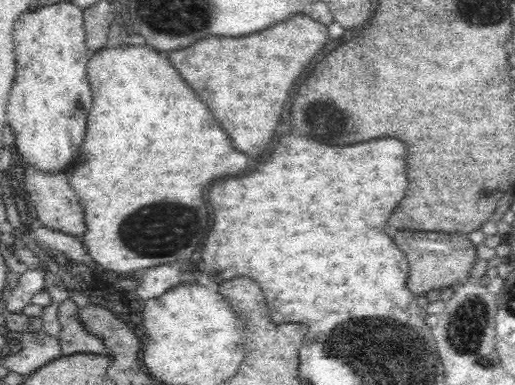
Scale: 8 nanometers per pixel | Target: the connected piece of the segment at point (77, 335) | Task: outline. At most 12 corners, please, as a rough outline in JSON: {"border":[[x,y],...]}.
{"border":[[67,298],[58,306],[61,354],[107,355]]}

